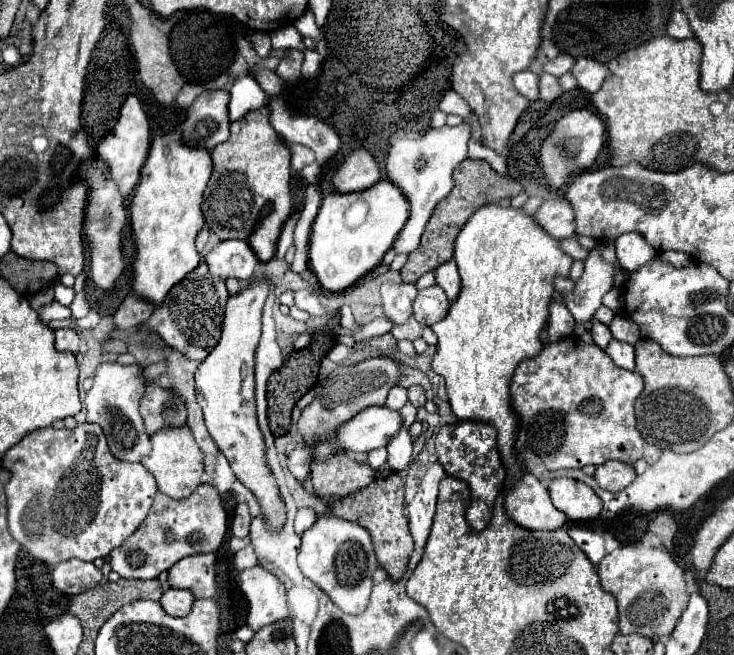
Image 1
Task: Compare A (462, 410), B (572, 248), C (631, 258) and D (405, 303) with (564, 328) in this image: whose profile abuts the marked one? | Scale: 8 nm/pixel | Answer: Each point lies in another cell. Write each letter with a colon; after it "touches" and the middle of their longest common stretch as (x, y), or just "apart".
A: touches (549, 309)
B: apart
C: apart
D: apart

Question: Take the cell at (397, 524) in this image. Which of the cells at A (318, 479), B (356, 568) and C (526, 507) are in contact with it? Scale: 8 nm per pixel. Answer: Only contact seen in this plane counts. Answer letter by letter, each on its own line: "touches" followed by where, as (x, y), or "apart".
A: touches (353, 493)
B: touches (368, 533)
C: apart

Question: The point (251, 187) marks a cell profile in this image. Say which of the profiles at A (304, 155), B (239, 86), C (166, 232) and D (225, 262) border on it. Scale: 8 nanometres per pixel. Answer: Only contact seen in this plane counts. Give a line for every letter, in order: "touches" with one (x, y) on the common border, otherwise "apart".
A: touches (290, 153)
B: touches (247, 113)
C: touches (205, 187)
D: touches (235, 238)

